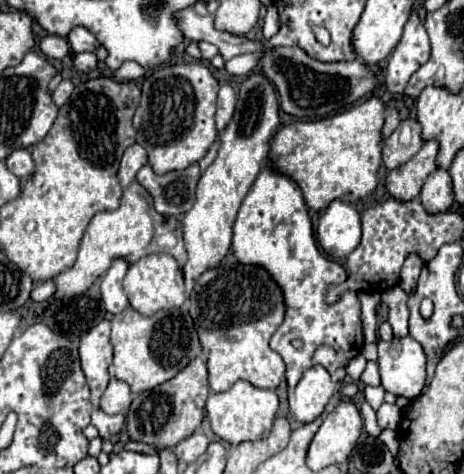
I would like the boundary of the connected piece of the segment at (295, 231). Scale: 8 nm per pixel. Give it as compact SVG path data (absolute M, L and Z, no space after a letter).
M264 168L258 174L238 210L232 252L238 262L264 268L282 290L286 316L274 332L270 348L278 352L286 364L288 392L294 390L304 370L312 366L312 354L320 344L336 348L348 360L362 352L364 336L360 300L356 294L346 292L338 302L326 302L326 290L334 284L342 284L346 280L346 270L318 250L308 208L294 180L274 172L272 168Z

